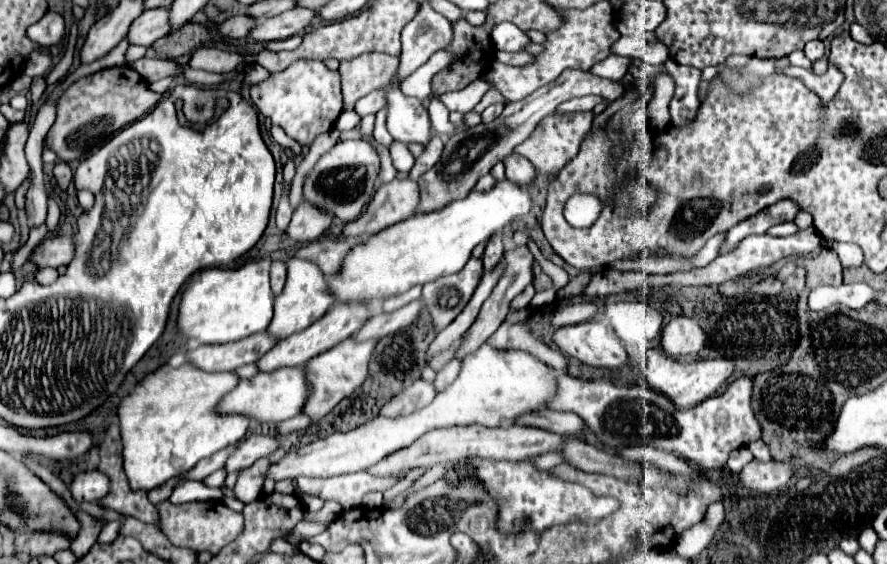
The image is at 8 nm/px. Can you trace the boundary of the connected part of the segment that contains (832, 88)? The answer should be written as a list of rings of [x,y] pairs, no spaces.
[[[829,62],[827,72],[821,74],[821,76],[811,74],[809,70],[792,65],[783,68],[781,74],[801,79],[809,90],[813,90],[813,92],[819,94],[823,104],[829,102],[837,94],[839,86],[841,86],[841,82],[845,78],[843,72],[839,68],[835,68],[835,64],[831,64],[831,62]]]

